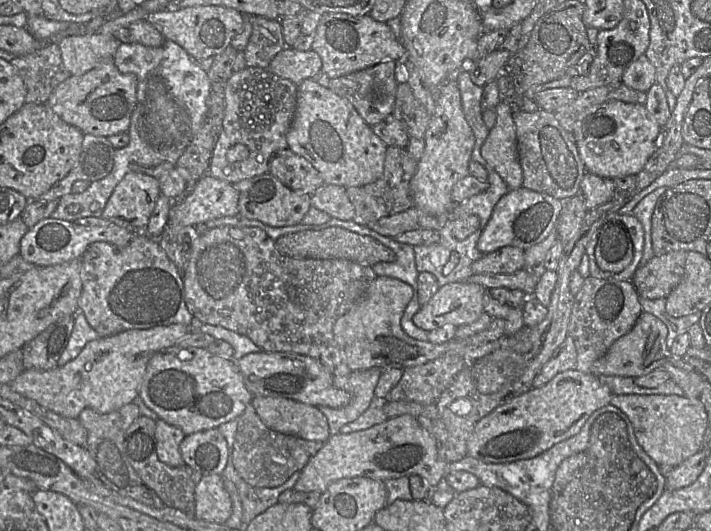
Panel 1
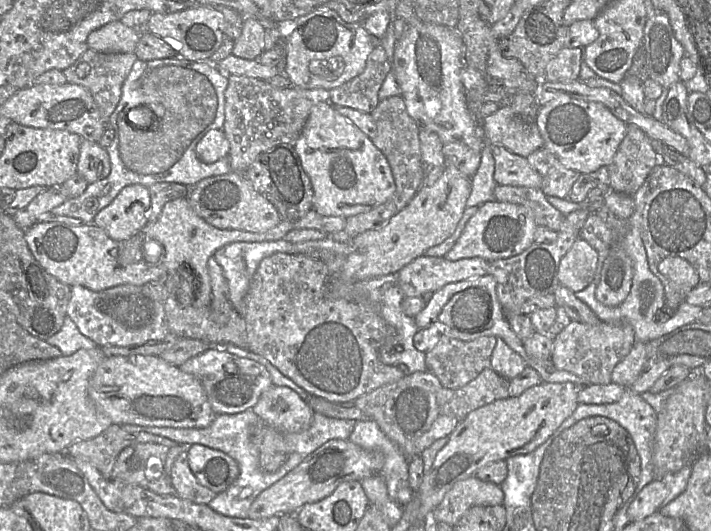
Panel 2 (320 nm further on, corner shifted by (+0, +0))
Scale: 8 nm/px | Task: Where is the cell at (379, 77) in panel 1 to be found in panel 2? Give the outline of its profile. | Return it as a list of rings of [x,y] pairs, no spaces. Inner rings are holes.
[[[380,40],[380,45],[368,56],[361,74],[329,90],[329,102],[333,106],[345,106],[371,113],[380,102],[378,92],[391,71],[392,63],[388,60]]]

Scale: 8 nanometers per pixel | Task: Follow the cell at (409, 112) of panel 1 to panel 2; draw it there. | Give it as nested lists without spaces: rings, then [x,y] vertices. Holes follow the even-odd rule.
[[[397,95],[381,100],[370,114],[376,123],[376,133],[371,140],[389,162],[395,181],[395,192],[386,202],[371,210],[346,218],[343,231],[350,238],[367,230],[381,228],[392,216],[402,210],[423,186],[424,169],[419,139],[419,125],[408,114],[403,97]]]

